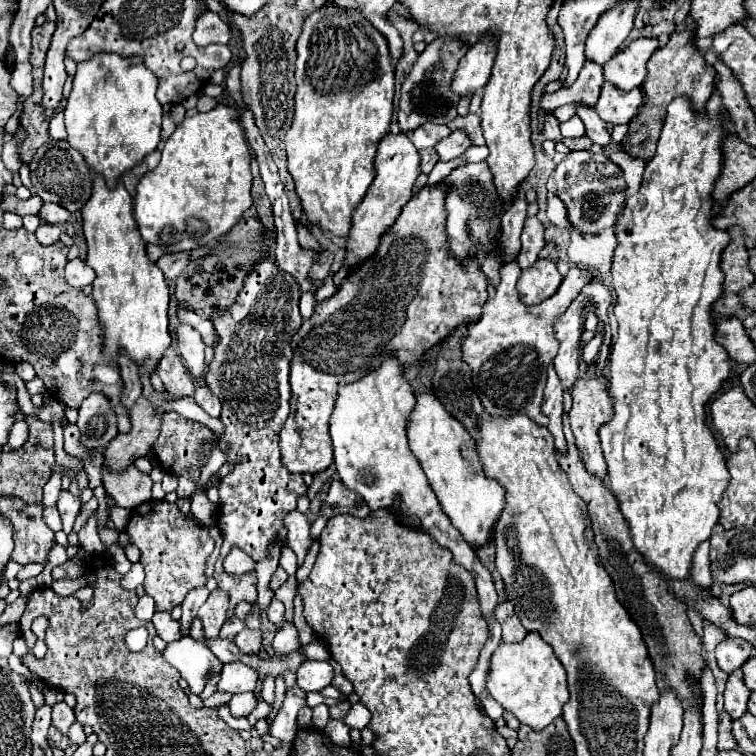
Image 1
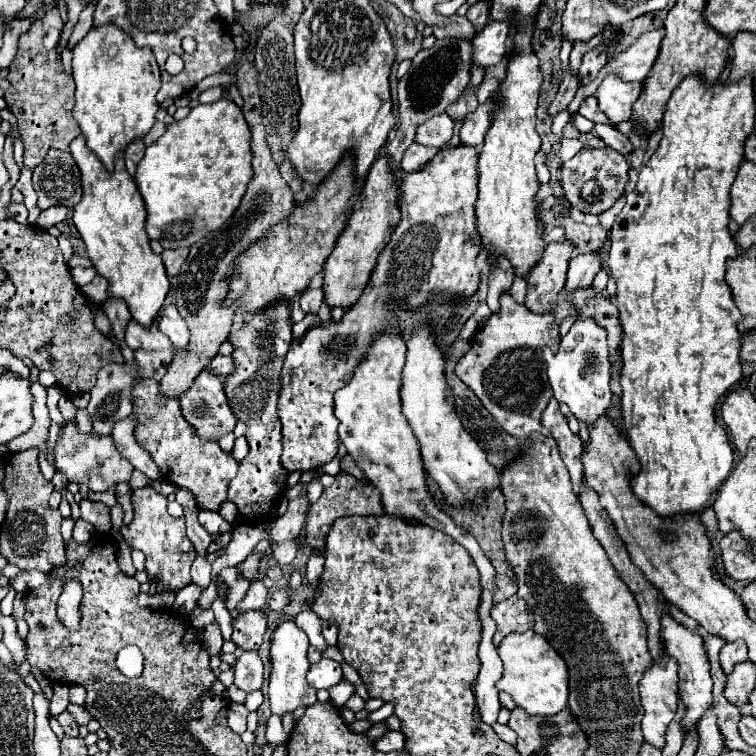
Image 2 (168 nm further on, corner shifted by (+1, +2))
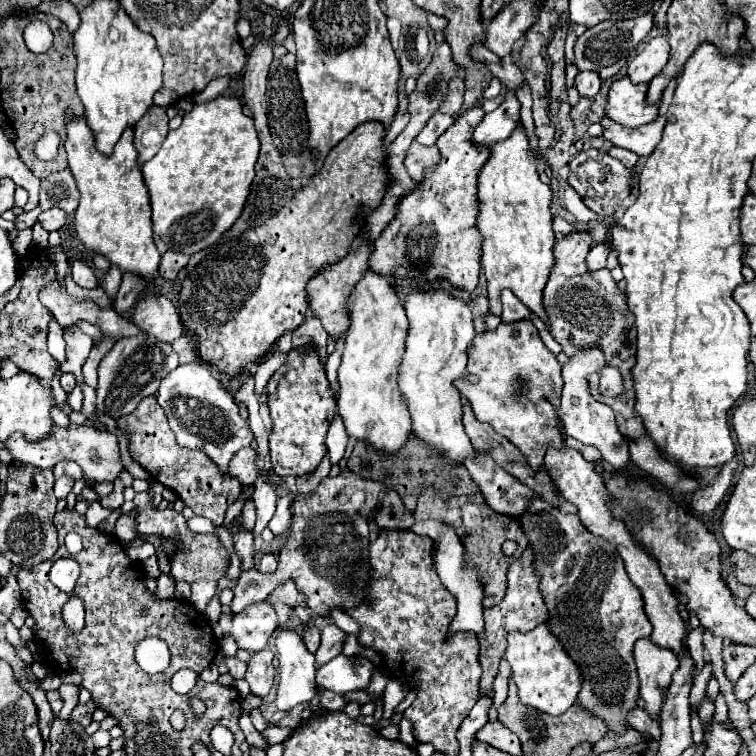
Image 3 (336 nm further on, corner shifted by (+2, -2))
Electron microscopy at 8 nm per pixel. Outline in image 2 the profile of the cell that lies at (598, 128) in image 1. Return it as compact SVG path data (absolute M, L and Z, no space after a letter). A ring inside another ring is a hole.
M595 123L593 131L595 131L595 135L597 135L599 139L603 139L603 141L605 141L605 145L613 147L615 151L619 151L619 153L623 153L623 155L629 155L629 153L631 153L631 149L633 149L633 147L631 147L629 139L627 139L623 133L619 133L613 125Z

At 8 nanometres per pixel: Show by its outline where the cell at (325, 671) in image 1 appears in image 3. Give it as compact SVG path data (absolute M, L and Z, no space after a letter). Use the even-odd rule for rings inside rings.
M336 655L316 671L320 689L330 689L338 695L362 691L368 687L374 673L374 663L360 655Z

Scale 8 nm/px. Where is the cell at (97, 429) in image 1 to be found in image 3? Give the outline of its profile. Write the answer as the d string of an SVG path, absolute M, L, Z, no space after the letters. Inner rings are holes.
M140 335L140 337L122 337L114 343L114 347L104 355L102 363L98 365L98 401L96 407L110 415L112 419L118 419L122 415L128 415L136 409L136 405L158 391L160 381L178 367L178 353L172 349L170 343L156 341L152 335Z

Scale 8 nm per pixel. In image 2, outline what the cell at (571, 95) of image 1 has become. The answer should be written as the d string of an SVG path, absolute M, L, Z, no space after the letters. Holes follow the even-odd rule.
M595 95L587 97L587 99L581 103L579 113L581 113L583 117L587 117L589 121L593 121L593 123L609 123L609 119L599 111L599 107L597 107L597 97L595 97Z

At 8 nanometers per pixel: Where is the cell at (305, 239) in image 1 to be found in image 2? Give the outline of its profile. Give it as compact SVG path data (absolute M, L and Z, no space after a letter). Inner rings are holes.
M243 63L237 71L237 87L245 99L243 113L247 123L251 125L253 137L251 137L251 153L253 153L253 179L247 187L247 193L243 195L243 201L235 215L217 231L207 233L201 241L197 241L183 267L177 275L177 297L175 305L181 313L181 317L187 321L191 339L185 349L179 349L165 373L165 377L159 381L161 393L167 399L179 399L185 389L195 381L195 377L207 367L207 363L217 355L219 345L229 337L229 329L233 323L233 309L225 305L225 297L229 291L229 281L235 275L237 259L261 237L267 237L269 229L277 225L279 221L285 221L289 213L295 209L293 193L285 179L279 173L279 167L271 159L269 147L265 143L265 129L261 123L261 99L257 93L257 71L253 63Z

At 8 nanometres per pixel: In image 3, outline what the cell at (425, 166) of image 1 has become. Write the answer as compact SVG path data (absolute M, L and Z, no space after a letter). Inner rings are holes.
M412 143L410 149L408 149L408 155L406 155L406 169L410 173L410 177L420 183L424 179L424 171L426 169L434 169L440 161L440 151L436 145L432 147L426 147L426 145L420 145L420 143Z

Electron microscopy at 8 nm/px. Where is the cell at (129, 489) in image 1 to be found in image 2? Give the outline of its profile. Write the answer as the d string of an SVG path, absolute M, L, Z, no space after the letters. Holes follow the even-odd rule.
M65 423L61 425L61 441L55 447L55 467L67 475L71 483L77 485L89 485L93 491L107 491L117 483L129 483L133 475L133 465L119 455L119 451L113 445L111 435L101 437L101 435L81 435L77 433L75 423Z

